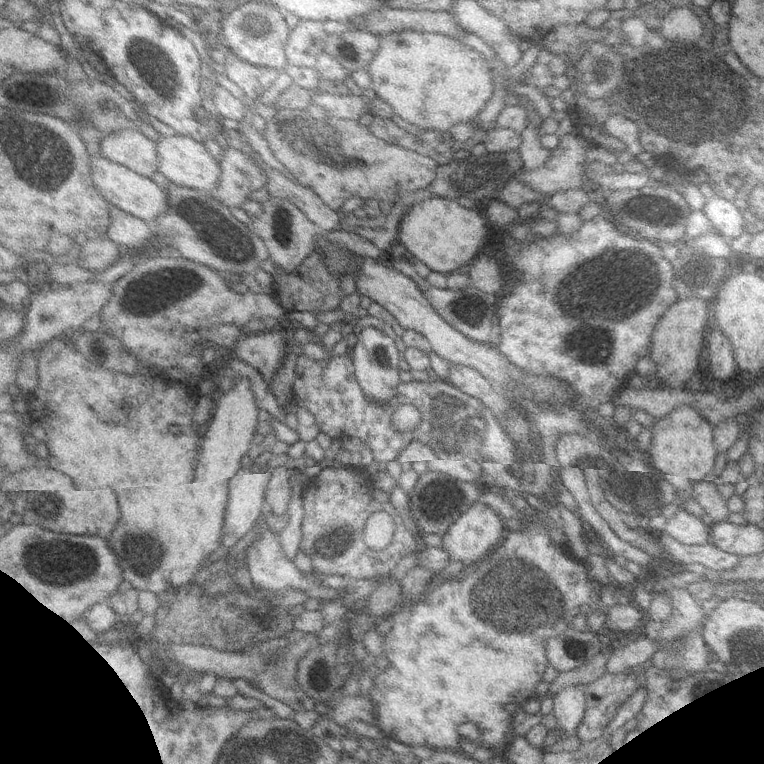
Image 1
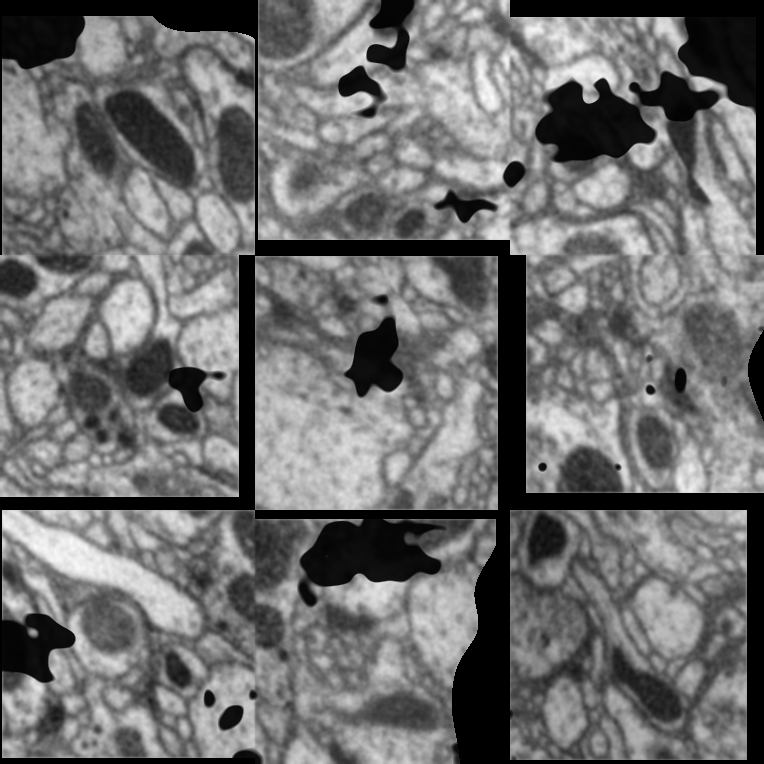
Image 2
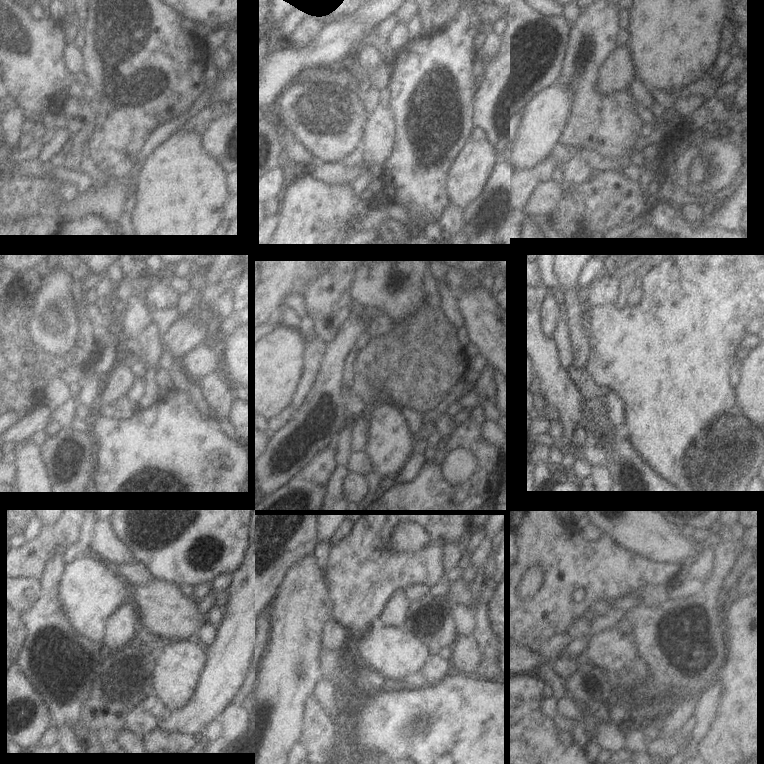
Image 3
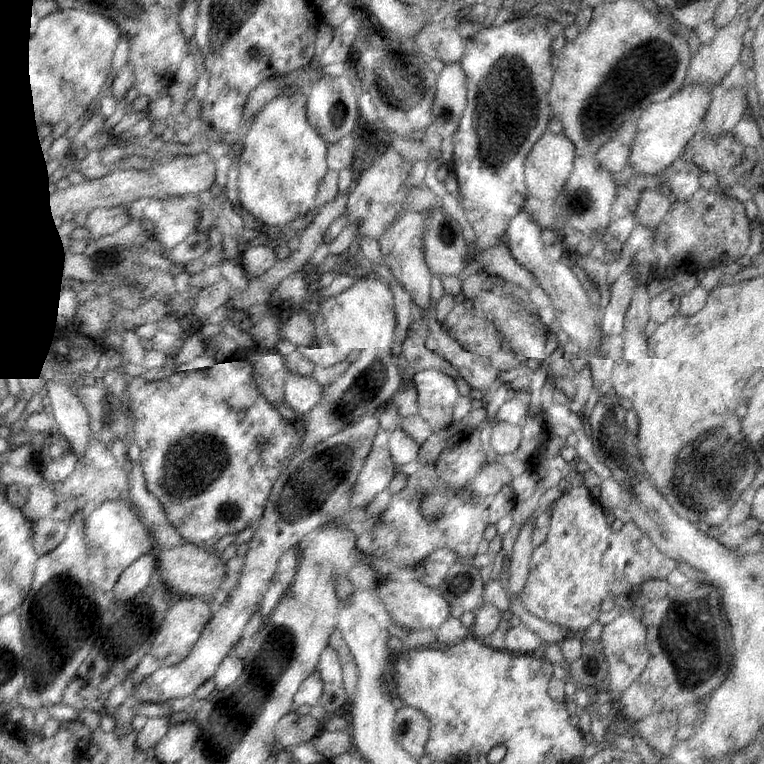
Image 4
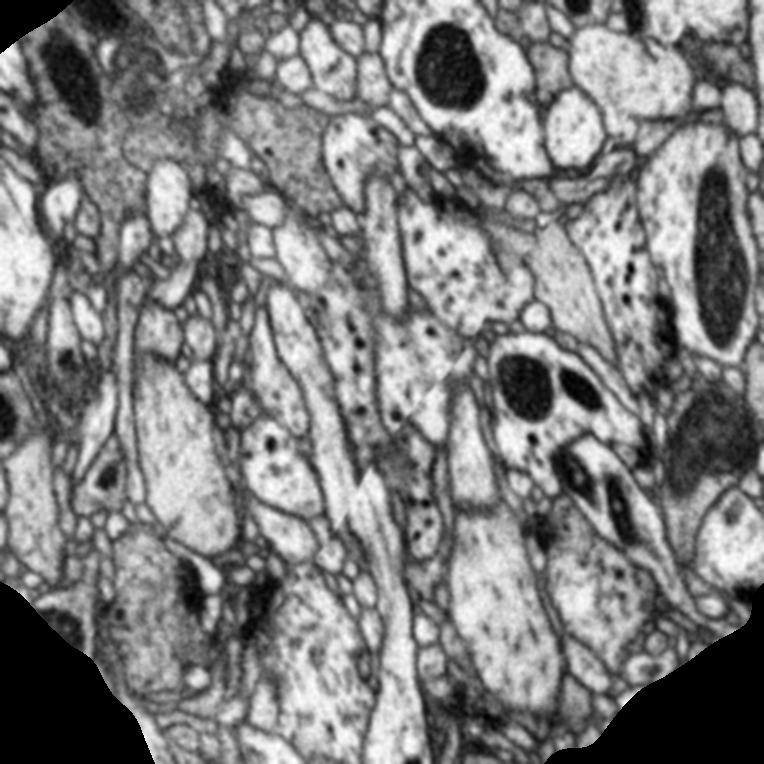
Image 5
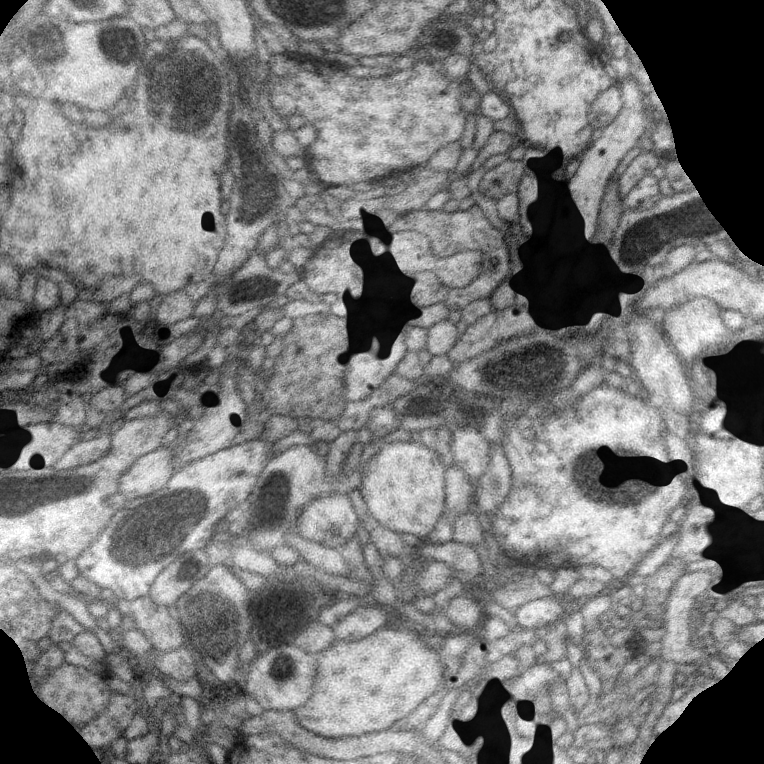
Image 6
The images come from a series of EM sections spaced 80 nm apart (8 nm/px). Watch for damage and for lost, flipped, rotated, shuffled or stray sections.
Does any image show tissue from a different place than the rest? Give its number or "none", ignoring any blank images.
5

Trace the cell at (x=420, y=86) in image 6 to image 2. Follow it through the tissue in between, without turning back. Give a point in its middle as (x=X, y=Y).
(x=444, y=85)

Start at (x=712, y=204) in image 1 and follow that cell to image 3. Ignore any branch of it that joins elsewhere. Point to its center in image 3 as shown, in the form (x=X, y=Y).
(x=32, y=483)

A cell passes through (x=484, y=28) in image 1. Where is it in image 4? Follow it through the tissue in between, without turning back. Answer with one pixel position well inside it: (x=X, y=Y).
(x=174, y=219)

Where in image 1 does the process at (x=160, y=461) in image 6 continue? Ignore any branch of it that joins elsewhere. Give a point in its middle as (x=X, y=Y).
(x=186, y=161)

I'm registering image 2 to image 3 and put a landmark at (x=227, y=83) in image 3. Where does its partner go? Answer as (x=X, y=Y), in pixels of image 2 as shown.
(x=169, y=604)

